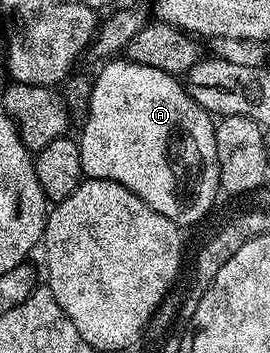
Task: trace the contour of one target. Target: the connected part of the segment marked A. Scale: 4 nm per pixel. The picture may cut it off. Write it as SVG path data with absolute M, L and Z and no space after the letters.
M113 58L102 63L100 68L101 73L98 74L97 81L94 82L93 89L89 92L89 113L85 116L85 125L81 128L81 136L79 135L82 173L91 180L110 180L127 186L127 190L131 190L139 198L143 198L143 202L147 202L147 206L151 206L151 210L159 210L159 214L163 214L163 218L171 218L171 222L175 222L178 226L199 223L212 210L221 188L219 158L216 157L214 117L191 99L184 83L178 77L167 74L163 70L155 70L155 66L139 66L139 62Z

